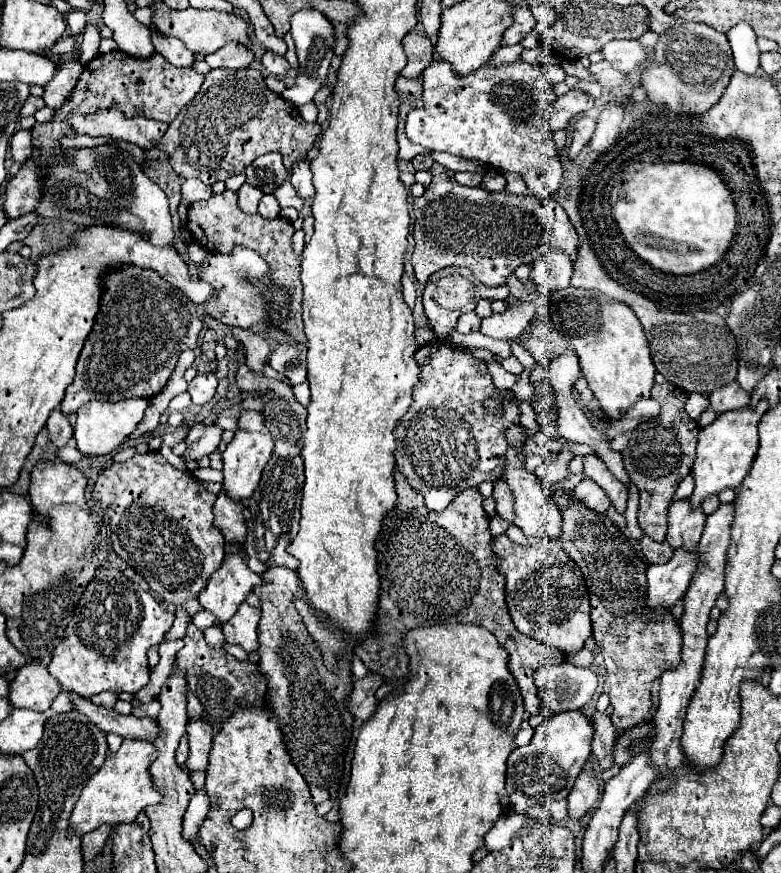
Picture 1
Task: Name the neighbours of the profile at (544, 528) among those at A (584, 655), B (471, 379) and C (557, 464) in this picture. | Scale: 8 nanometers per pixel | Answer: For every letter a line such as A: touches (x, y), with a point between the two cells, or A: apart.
A: apart
B: touches (508, 446)
C: touches (537, 478)

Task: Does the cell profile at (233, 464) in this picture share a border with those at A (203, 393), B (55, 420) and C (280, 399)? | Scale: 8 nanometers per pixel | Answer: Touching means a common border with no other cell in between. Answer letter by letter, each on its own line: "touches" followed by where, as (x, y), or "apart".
A: apart
B: apart
C: touches (269, 431)

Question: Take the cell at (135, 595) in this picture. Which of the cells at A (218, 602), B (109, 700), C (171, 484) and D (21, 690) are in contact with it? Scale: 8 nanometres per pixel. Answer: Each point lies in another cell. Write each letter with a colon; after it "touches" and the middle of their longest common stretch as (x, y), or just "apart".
A: apart
B: touches (103, 691)
C: touches (170, 627)
D: touches (54, 678)

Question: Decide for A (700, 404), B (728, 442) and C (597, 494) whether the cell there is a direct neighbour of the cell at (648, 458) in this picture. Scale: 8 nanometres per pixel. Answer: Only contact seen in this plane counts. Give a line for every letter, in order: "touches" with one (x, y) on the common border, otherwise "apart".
A: touches (686, 411)
B: touches (695, 450)
C: apart

